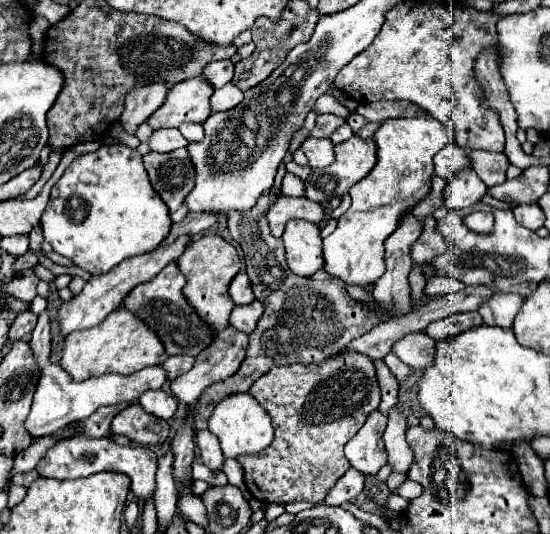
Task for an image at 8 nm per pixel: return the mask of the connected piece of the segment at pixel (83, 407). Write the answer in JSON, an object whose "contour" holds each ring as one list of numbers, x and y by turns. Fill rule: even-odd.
{"contour":[[42,312,38,316,38,324,32,332,30,338,30,348,34,354,34,360,38,362,40,368,40,378,36,384,36,392,34,392,34,402,32,402,32,410,24,422,26,430,32,436,50,436,56,430,78,422,82,418,88,418,96,408,100,406,108,406,108,404,120,404,120,402,134,402,142,396,142,392,146,390,162,390,168,382,168,372,162,366,148,366,142,368,130,376,114,376,114,374,106,374,106,376,96,376,96,378,88,378,82,382,72,382,72,378,58,366,50,362,50,324,48,324,48,314]]}

